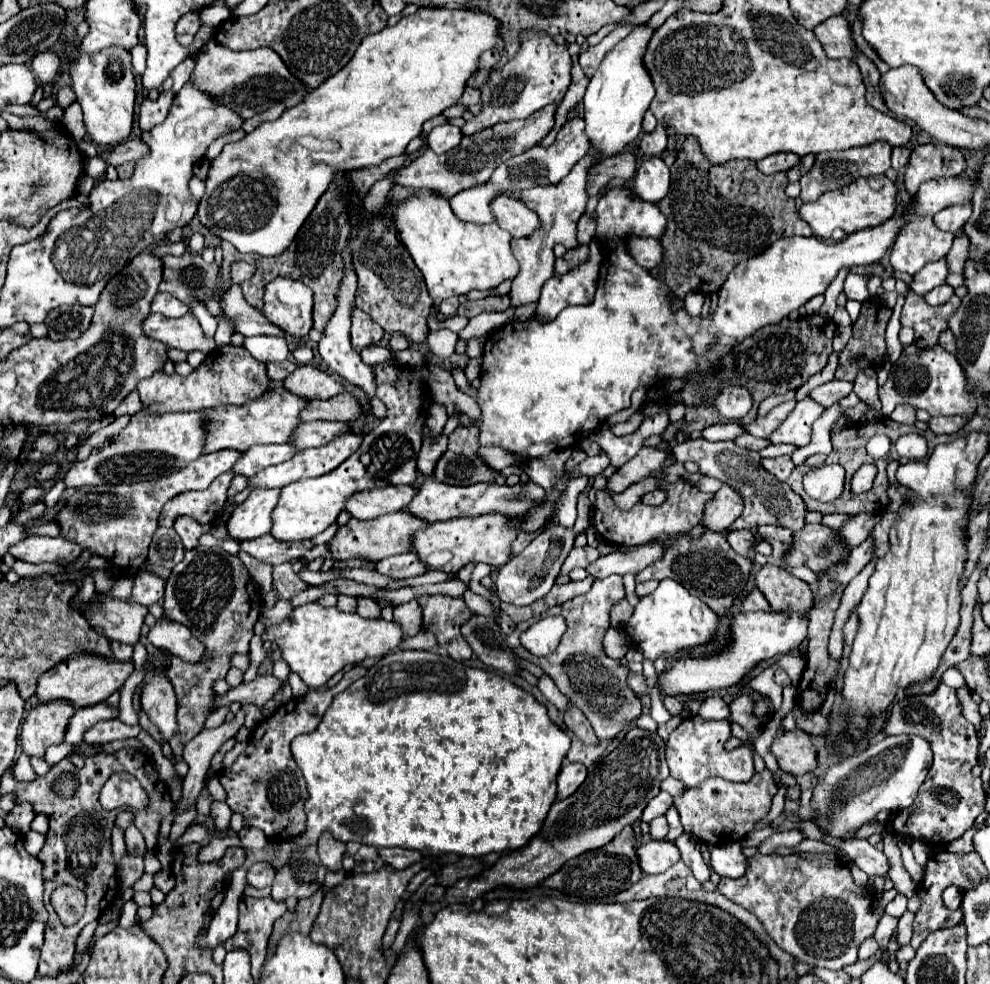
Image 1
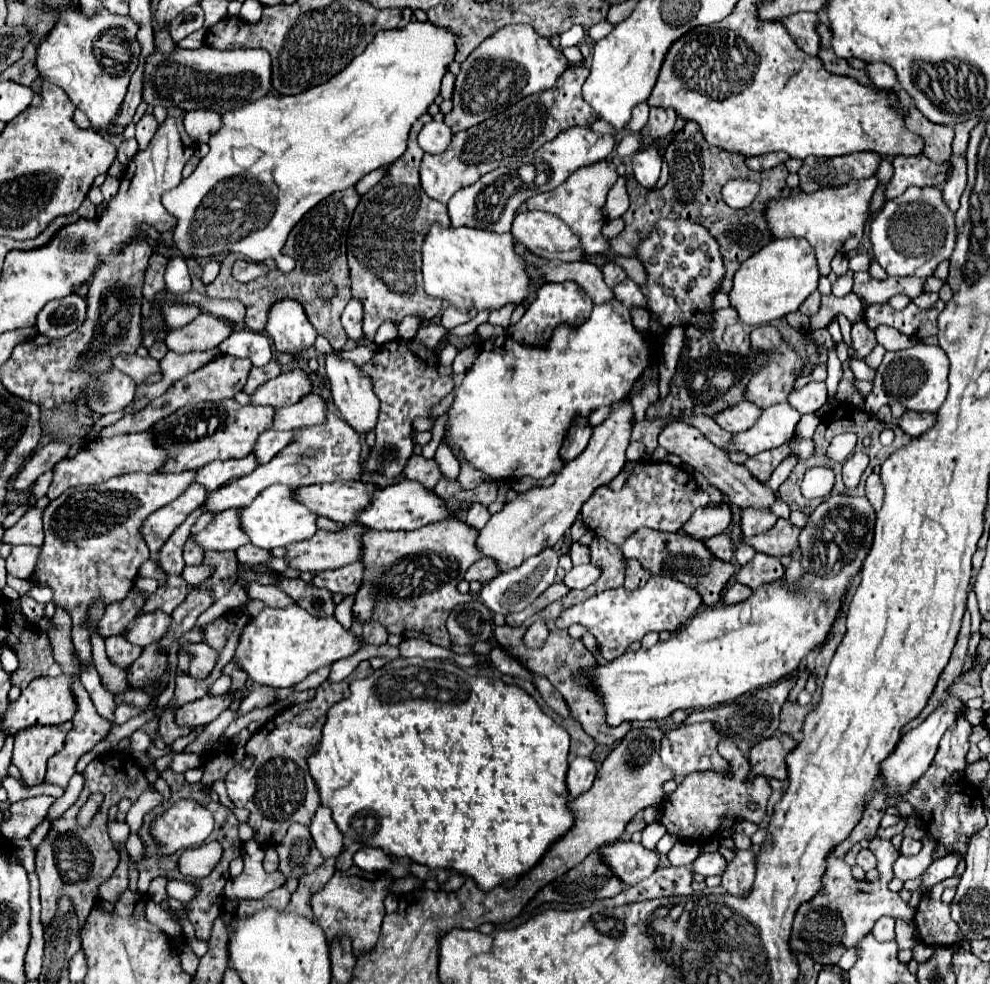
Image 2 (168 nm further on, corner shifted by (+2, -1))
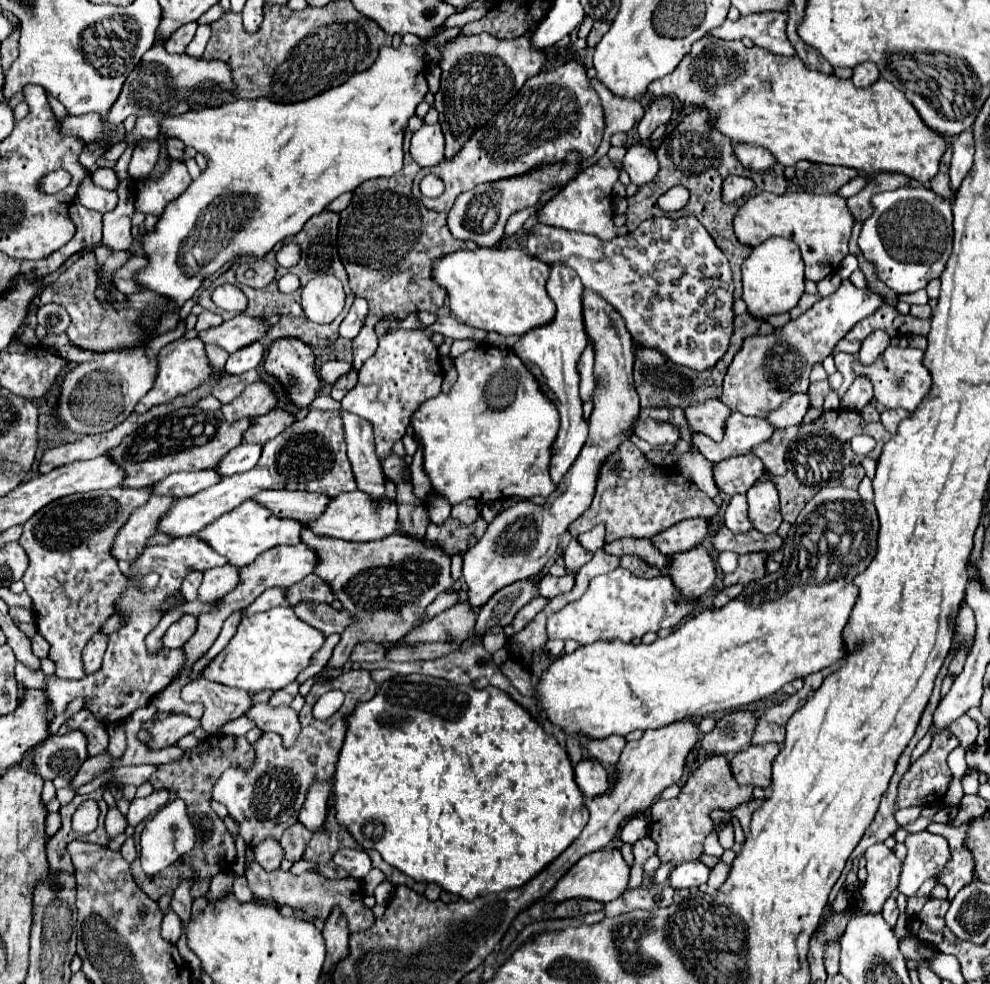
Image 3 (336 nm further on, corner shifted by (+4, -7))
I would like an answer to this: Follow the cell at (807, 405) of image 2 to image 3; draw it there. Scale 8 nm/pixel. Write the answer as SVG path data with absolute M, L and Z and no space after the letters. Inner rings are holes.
M799 393L799 395L793 395L789 401L785 401L779 409L771 411L767 415L767 421L777 427L777 429L783 429L783 427L791 427L791 425L797 425L801 423L801 419L805 417L807 409L811 407L809 403L809 395L807 393Z

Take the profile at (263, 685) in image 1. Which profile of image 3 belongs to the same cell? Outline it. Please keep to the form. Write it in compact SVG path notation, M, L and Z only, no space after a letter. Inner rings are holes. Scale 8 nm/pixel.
M167 715L159 717L153 725L149 725L149 733L153 735L153 741L149 743L151 749L161 749L169 745L177 745L177 741L189 733L193 733L199 727L201 719L193 719L189 715Z

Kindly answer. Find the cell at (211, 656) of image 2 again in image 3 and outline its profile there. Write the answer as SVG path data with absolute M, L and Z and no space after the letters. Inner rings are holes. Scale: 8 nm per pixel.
M203 677L183 687L181 699L185 703L205 705L201 727L207 733L213 733L223 723L241 717L253 705L247 691L223 687L221 683L211 683L209 679L203 679Z

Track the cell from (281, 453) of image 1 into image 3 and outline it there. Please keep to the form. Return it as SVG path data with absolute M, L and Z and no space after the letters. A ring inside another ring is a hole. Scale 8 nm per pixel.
M215 469L207 471L187 471L187 473L175 473L165 477L155 485L157 495L173 495L173 497L187 497L195 495L207 487L213 487L219 483L223 475L219 475Z

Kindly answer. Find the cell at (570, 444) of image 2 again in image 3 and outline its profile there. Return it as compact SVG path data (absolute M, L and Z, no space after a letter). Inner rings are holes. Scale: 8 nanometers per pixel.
M559 263L551 265L547 291L557 307L557 313L547 325L539 325L539 327L533 327L533 331L527 331L513 347L515 355L519 355L523 361L535 363L543 371L549 389L559 399L557 409L561 415L561 427L553 443L553 451L551 451L553 455L551 455L551 465L549 465L551 479L555 483L559 483L559 479L567 473L567 469L573 465L581 447L587 441L587 423L583 419L583 409L581 409L581 399L579 399L579 375L577 375L579 355L589 341L587 331L583 327L583 289L585 287L577 279L575 271Z

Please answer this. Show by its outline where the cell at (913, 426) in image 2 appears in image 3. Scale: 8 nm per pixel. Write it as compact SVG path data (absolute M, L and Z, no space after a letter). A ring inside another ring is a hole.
M885 409L885 411L881 413L881 423L885 425L885 429L887 429L891 435L895 435L899 423L901 423L903 419L907 419L907 415L909 415L909 413L903 411L903 409Z

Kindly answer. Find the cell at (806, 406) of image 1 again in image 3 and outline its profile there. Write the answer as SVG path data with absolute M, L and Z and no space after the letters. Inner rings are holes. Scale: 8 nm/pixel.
M733 411L727 419L723 441L717 443L707 435L693 435L693 443L699 447L703 457L717 463L723 459L731 459L735 455L751 453L753 447L769 441L773 433L775 429L763 417L745 417Z

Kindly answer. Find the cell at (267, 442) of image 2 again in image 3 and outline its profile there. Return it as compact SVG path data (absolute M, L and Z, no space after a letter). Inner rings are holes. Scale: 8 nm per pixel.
M241 443L239 447L235 447L229 455L225 455L217 469L221 475L235 475L235 473L243 473L243 471L251 471L251 467L255 467L255 463L259 461L261 455L261 445L249 445L249 443Z

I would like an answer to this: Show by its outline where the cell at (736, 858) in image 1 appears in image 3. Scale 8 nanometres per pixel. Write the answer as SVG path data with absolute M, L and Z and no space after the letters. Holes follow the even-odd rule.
M687 861L677 865L671 875L669 875L669 883L675 889L683 889L683 887L699 887L703 883L707 883L711 869L701 863L701 861Z

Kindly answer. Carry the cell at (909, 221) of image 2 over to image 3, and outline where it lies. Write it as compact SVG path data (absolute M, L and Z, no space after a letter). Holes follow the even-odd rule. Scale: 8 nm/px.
M901 187L873 197L875 213L863 223L859 247L877 269L879 279L897 295L925 289L931 279L941 277L953 243L951 201L929 187Z

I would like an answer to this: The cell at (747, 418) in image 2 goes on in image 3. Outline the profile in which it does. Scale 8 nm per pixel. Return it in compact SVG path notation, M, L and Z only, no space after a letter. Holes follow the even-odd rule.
M711 399L687 407L685 415L693 433L705 433L711 439L719 441L723 439L723 423L727 421L727 415L731 415L731 409L719 399Z

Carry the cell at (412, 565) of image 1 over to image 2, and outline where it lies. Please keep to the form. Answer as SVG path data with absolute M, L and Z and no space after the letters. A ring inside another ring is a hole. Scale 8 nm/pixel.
M351 563L331 571L319 571L313 575L311 583L315 587L325 587L331 593L341 593L345 597L353 595L357 591L357 585L361 585L361 563Z

